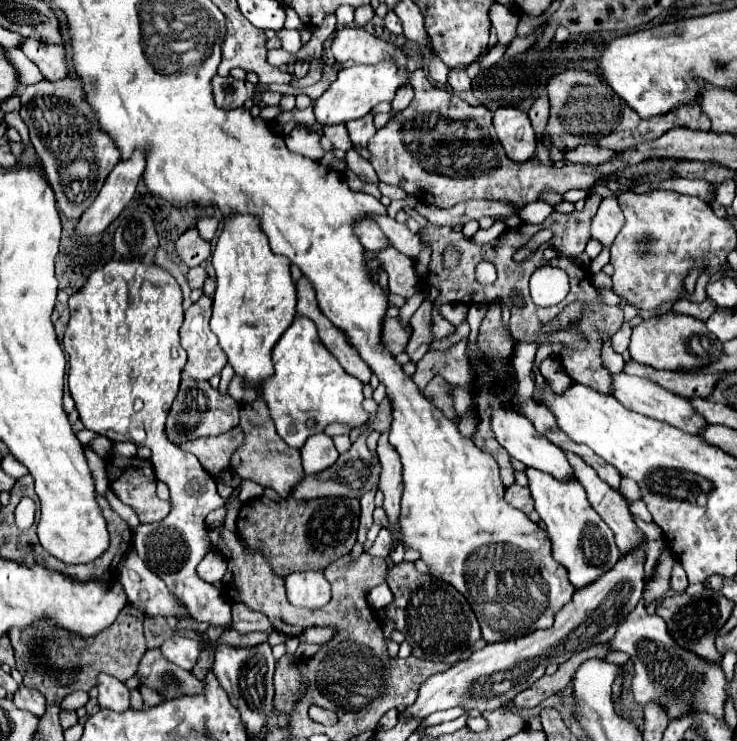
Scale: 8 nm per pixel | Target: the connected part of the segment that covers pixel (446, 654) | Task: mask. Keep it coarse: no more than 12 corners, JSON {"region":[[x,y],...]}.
{"region":[[388,570],[384,618],[416,658],[452,666],[480,638],[468,600],[454,586]]}

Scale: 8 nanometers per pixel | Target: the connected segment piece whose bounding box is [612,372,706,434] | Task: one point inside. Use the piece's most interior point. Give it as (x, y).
(639, 394)

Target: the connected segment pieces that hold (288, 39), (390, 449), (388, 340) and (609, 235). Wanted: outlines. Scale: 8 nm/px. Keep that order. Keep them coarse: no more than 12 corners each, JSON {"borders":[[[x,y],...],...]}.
{"borders":[[[286,30],[278,32],[282,48],[296,54],[300,50],[300,32]],[[388,430],[378,440],[382,464],[380,490],[390,526],[400,516],[402,462],[388,442]],[[398,318],[382,322],[382,344],[392,354],[400,354],[410,332]],[[602,198],[592,238],[610,246],[624,226],[616,198]]]}

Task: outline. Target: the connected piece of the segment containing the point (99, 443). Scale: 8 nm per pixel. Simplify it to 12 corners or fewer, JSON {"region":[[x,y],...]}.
{"region":[[110,440],[90,446],[106,458],[110,488],[142,524],[168,516],[170,500],[156,496],[152,464],[112,458]]}

